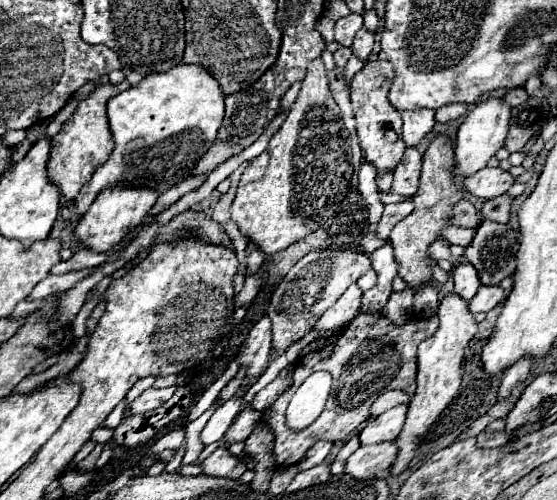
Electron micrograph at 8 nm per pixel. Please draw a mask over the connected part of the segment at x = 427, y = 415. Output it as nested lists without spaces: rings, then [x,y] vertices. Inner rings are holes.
[[[450,293],[444,301],[440,301],[438,319],[440,319],[440,327],[434,333],[434,337],[426,339],[418,347],[418,377],[416,377],[418,389],[412,395],[404,429],[402,429],[398,441],[396,441],[398,443],[398,457],[396,457],[396,461],[392,465],[392,471],[390,471],[392,477],[398,477],[400,473],[404,473],[408,469],[410,461],[418,455],[418,447],[422,443],[422,437],[436,423],[440,413],[456,397],[456,393],[460,389],[460,383],[462,383],[462,375],[464,375],[462,373],[462,363],[464,363],[466,349],[470,347],[470,341],[478,333],[478,325],[474,321],[474,315],[468,311],[468,303],[464,303],[454,293]]]

